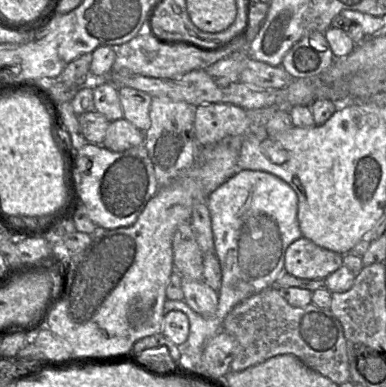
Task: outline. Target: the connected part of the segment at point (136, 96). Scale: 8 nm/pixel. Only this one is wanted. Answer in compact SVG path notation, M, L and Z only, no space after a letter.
M117 86L123 118L145 133L151 125L150 105L153 97L127 86Z

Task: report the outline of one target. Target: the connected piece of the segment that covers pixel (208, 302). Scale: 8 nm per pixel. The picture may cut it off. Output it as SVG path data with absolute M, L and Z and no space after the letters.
M181 278L184 302L196 313L203 317L212 317L218 305L218 292L204 281Z

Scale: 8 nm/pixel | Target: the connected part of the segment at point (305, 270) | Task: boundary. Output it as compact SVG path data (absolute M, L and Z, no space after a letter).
M301 237L285 252L284 271L301 279L325 279L343 265L343 255Z

